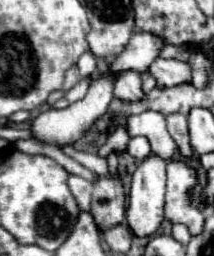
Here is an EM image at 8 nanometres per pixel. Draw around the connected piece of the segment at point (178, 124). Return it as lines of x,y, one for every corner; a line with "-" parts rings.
172,114
168,116
168,132
176,140
178,150
182,156
192,156
192,148
188,142
188,124
184,114

